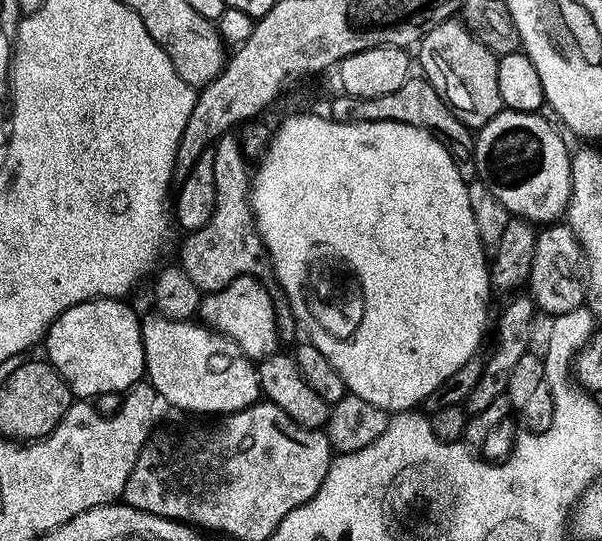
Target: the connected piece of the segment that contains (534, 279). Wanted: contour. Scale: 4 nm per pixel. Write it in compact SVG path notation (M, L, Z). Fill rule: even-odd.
M554 223L549 227L543 228L538 233L536 251L530 260L530 280L528 282L529 292L536 302L537 308L542 309L549 315L567 313L573 309L581 309L584 305L584 289L580 284L580 262L583 260L582 246L578 244L578 236L574 230L566 223Z

